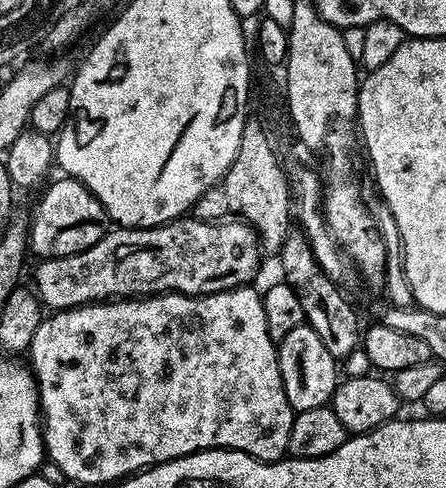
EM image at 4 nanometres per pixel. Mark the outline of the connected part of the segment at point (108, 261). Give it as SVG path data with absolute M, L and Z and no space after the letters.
M186 215L150 229L113 227L103 239L99 239L99 243L87 247L87 251L38 260L33 269L31 285L41 298L42 306L49 311L77 309L81 305L95 305L99 301L110 299L156 297L159 293L174 292L188 297L202 297L249 285L261 265L261 257L263 258L263 250L257 233L244 221L199 221L192 215Z

